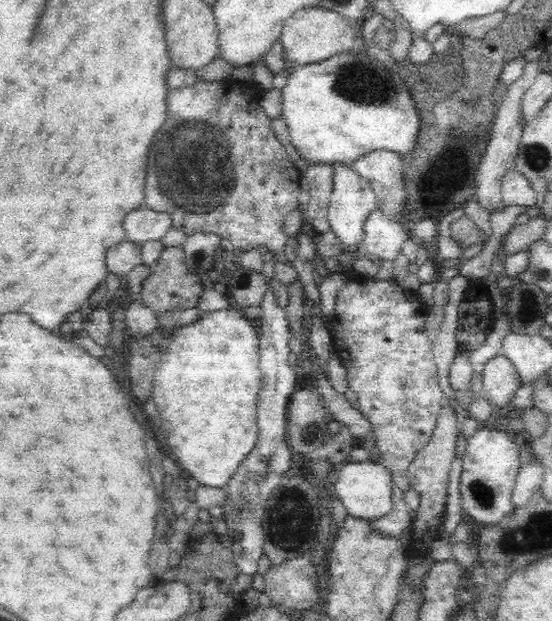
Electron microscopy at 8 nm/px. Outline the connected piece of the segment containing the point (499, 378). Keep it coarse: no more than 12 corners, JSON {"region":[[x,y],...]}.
{"region":[[505,356],[487,358],[481,389],[490,404],[505,408],[518,387]]}

